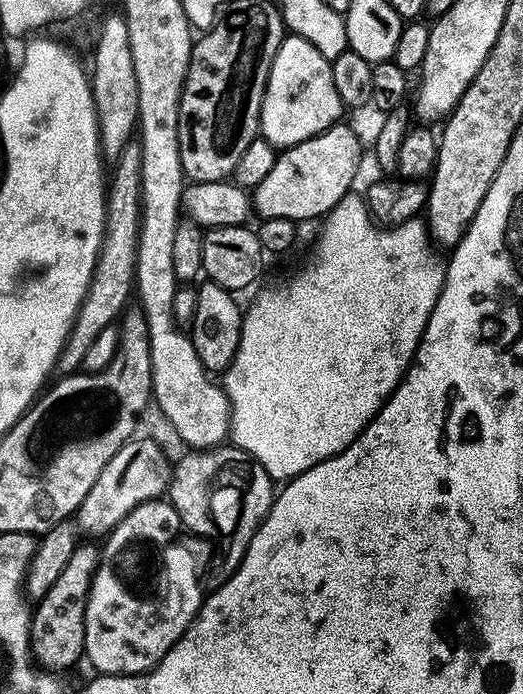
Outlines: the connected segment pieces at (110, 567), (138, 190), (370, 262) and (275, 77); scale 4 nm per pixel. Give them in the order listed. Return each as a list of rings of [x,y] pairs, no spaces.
[[[159,499],[138,506],[103,541],[100,569],[86,606],[84,647],[87,663],[92,663],[97,673],[143,676],[151,672],[196,621],[206,591],[195,552],[197,541],[184,540],[183,535],[176,509]]]
[[[133,142],[115,163],[116,174],[111,175],[108,188],[108,222],[104,231],[104,241],[100,247],[100,257],[90,282],[90,290],[80,307],[78,318],[56,363],[56,372],[61,377],[77,375],[86,362],[86,353],[94,346],[94,341],[102,330],[113,327],[125,315],[129,307],[128,299],[133,299],[136,282],[136,254],[140,249],[140,221],[144,191],[142,190],[142,150]]]
[[[349,194],[345,200],[338,202],[334,211],[328,213],[323,224],[324,229],[316,240],[316,249],[313,250],[308,265],[297,276],[290,277],[285,284],[262,293],[253,302],[252,309],[247,309],[243,317],[241,345],[238,346],[237,356],[222,380],[222,387],[228,393],[228,401],[232,404],[231,443],[253,456],[266,470],[266,474],[270,474],[276,482],[295,480],[314,466],[340,456],[368,429],[372,419],[382,411],[384,403],[392,398],[404,381],[404,375],[408,373],[408,368],[418,354],[420,343],[424,340],[426,326],[434,314],[434,306],[438,306],[438,298],[448,277],[445,261],[440,261],[441,253],[434,247],[427,223],[423,219],[407,220],[401,228],[385,230],[373,220],[365,197]]]
[[[289,35],[282,42],[270,70],[260,115],[260,136],[269,140],[273,148],[287,150],[329,132],[345,119],[344,115],[344,103],[334,86],[332,61],[310,46],[310,42]]]

